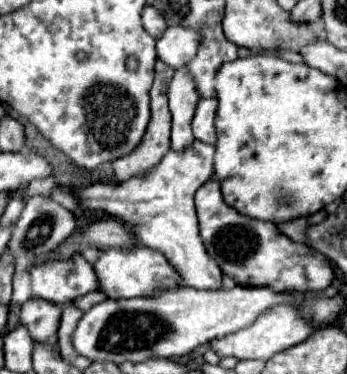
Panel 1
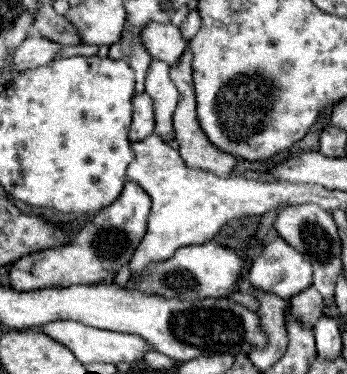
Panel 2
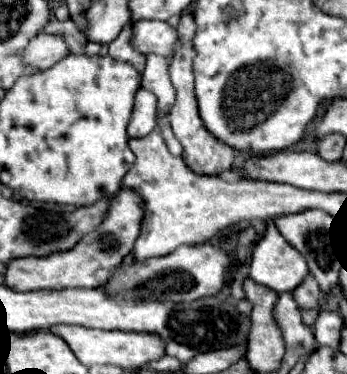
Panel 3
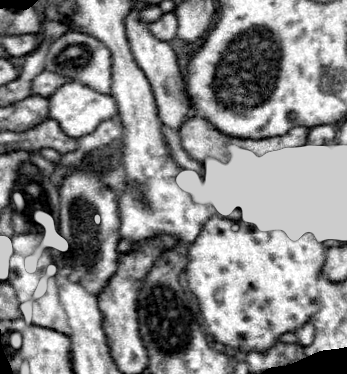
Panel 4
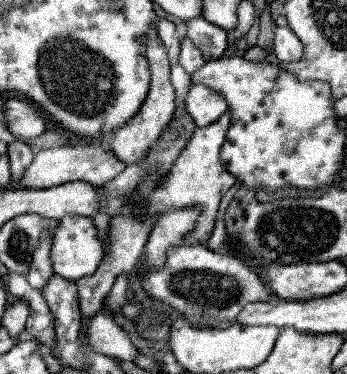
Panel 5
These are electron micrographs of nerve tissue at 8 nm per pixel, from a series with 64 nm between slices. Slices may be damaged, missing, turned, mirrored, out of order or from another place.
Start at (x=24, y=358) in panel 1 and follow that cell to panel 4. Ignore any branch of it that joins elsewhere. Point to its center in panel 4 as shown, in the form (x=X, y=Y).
(x=2, y=72)

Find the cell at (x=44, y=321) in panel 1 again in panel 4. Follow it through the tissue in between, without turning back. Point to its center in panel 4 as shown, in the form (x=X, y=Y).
(x=45, y=85)

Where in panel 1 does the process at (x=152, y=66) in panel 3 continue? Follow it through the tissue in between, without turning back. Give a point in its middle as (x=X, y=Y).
(x=184, y=99)

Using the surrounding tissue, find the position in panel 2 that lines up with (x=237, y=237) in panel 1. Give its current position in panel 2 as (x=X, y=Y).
(x=109, y=237)

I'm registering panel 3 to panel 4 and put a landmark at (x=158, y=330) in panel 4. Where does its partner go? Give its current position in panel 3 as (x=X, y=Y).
(x=39, y=241)

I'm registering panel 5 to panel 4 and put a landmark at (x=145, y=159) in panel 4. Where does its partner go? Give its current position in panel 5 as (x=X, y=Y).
(x=139, y=207)

